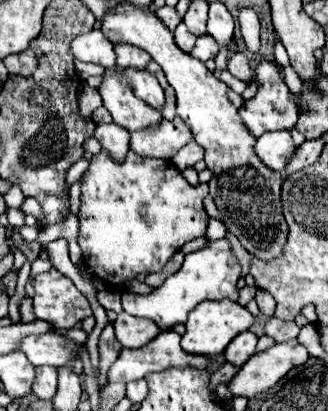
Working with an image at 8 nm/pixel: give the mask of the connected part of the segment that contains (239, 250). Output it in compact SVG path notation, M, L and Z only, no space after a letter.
M226 233L226 241L230 243L230 247L232 247L232 253L236 253L236 257L238 257L238 263L240 263L240 267L242 267L242 273L240 273L240 277L246 277L248 275L248 265L250 265L250 253L240 245L240 241L238 241L238 237L234 235L234 233Z

